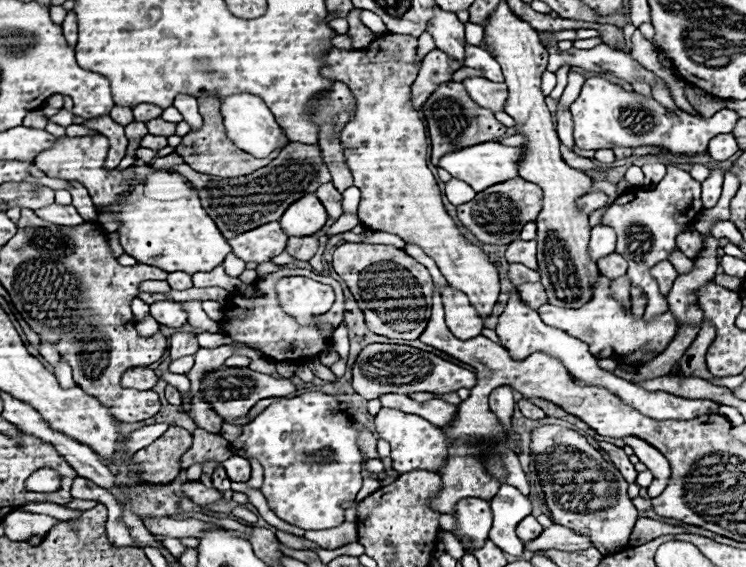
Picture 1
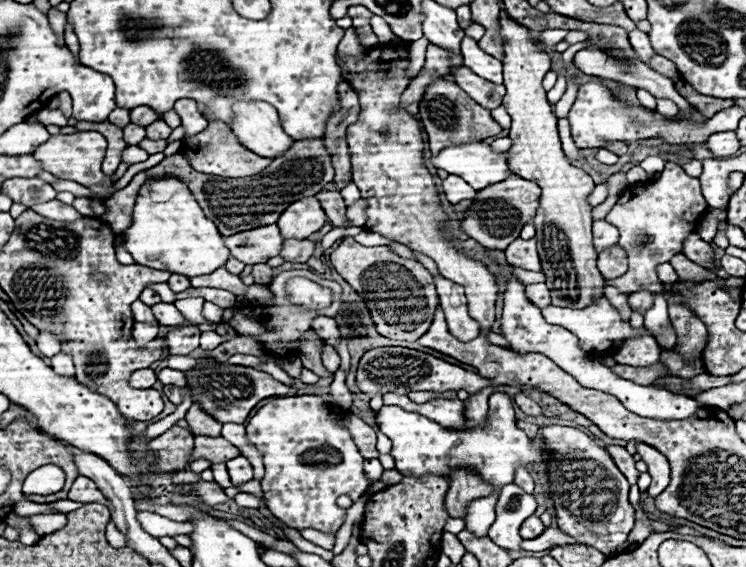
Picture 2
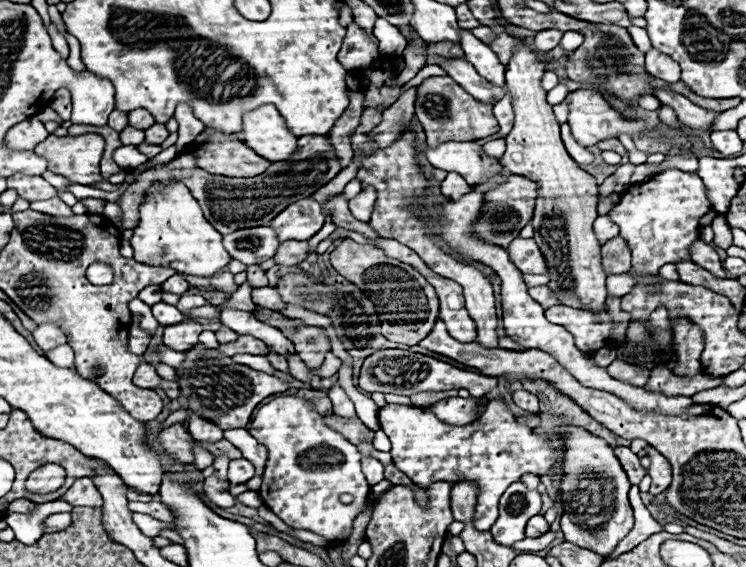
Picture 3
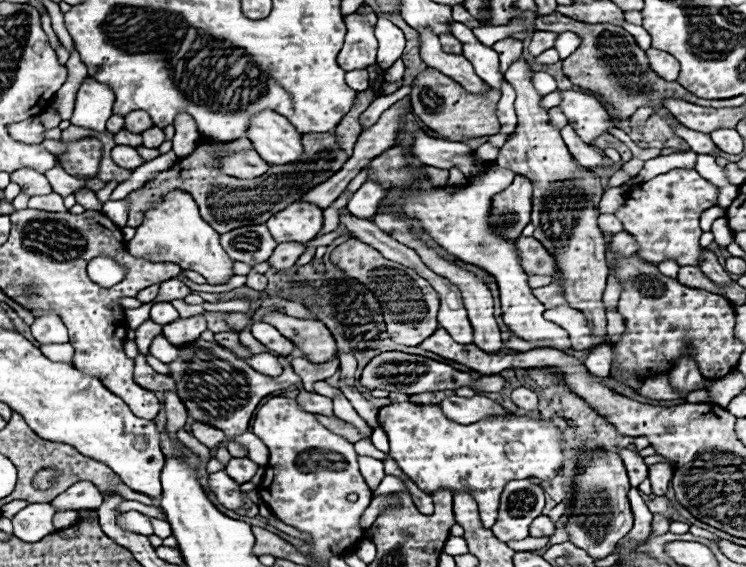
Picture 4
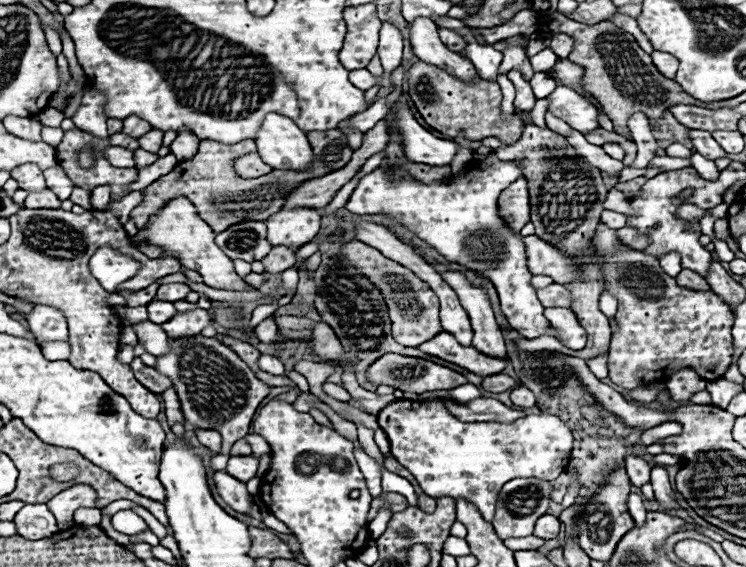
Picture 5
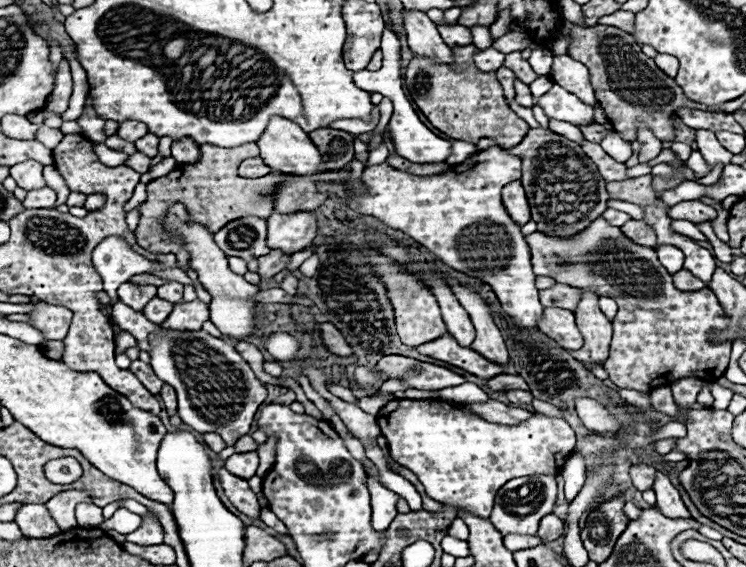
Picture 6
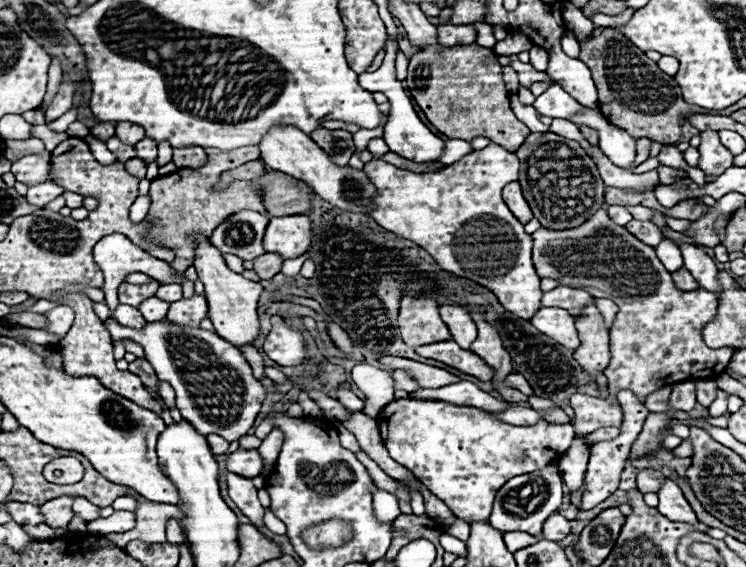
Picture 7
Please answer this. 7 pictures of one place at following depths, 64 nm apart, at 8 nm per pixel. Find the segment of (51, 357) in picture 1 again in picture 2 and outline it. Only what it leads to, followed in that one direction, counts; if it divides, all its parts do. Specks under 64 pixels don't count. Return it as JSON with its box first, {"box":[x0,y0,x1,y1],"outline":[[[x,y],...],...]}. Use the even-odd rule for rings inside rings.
{"box":[36,330,62,356],"outline":[[[44,330],[38,332],[36,342],[38,342],[40,352],[46,356],[54,356],[56,352],[60,352],[60,346],[62,346],[62,340],[54,332],[44,332]]]}

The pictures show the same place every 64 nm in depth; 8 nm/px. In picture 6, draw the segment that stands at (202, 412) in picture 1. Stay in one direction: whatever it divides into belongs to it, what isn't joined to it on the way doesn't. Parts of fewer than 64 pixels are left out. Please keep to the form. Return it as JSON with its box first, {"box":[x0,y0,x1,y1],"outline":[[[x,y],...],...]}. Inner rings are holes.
{"box":[202,432,226,452],"outline":[[[210,432],[210,434],[206,434],[206,436],[202,436],[202,440],[204,440],[204,444],[212,450],[212,452],[222,452],[224,448],[226,448],[226,442],[218,436],[218,434],[214,434],[214,432]]]}

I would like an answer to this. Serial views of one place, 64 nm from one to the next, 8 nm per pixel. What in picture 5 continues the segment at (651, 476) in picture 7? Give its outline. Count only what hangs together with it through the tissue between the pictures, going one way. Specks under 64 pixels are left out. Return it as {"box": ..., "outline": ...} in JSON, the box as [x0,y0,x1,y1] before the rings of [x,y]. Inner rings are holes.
{"box":[626,456,652,488],"outline":[[[628,456],[628,458],[626,458],[626,472],[628,472],[628,476],[630,476],[632,486],[642,488],[644,484],[650,482],[652,466],[650,466],[646,460],[638,458],[638,456]]]}

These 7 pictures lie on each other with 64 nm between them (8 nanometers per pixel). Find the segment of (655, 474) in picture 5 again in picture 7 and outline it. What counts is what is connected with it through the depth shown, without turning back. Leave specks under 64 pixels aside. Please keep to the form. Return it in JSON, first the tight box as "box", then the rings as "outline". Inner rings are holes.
{"box":[658,480,698,524],"outline":[[[666,480],[658,492],[660,504],[658,504],[658,512],[662,512],[662,516],[670,518],[672,522],[688,522],[688,524],[698,524],[698,518],[692,510],[692,506],[688,504],[688,500],[684,498],[682,490],[672,482]]]}

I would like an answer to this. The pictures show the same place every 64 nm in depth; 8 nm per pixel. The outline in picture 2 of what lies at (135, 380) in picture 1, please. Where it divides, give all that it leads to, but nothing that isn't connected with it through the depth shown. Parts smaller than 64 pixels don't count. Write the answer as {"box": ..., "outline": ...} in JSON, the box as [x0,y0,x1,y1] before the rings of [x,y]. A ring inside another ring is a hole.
{"box":[130,368,156,390],"outline":[[[142,368],[142,370],[136,370],[132,376],[130,376],[130,386],[132,388],[140,388],[140,390],[146,390],[146,388],[152,388],[154,382],[156,382],[156,372],[152,368]]]}

